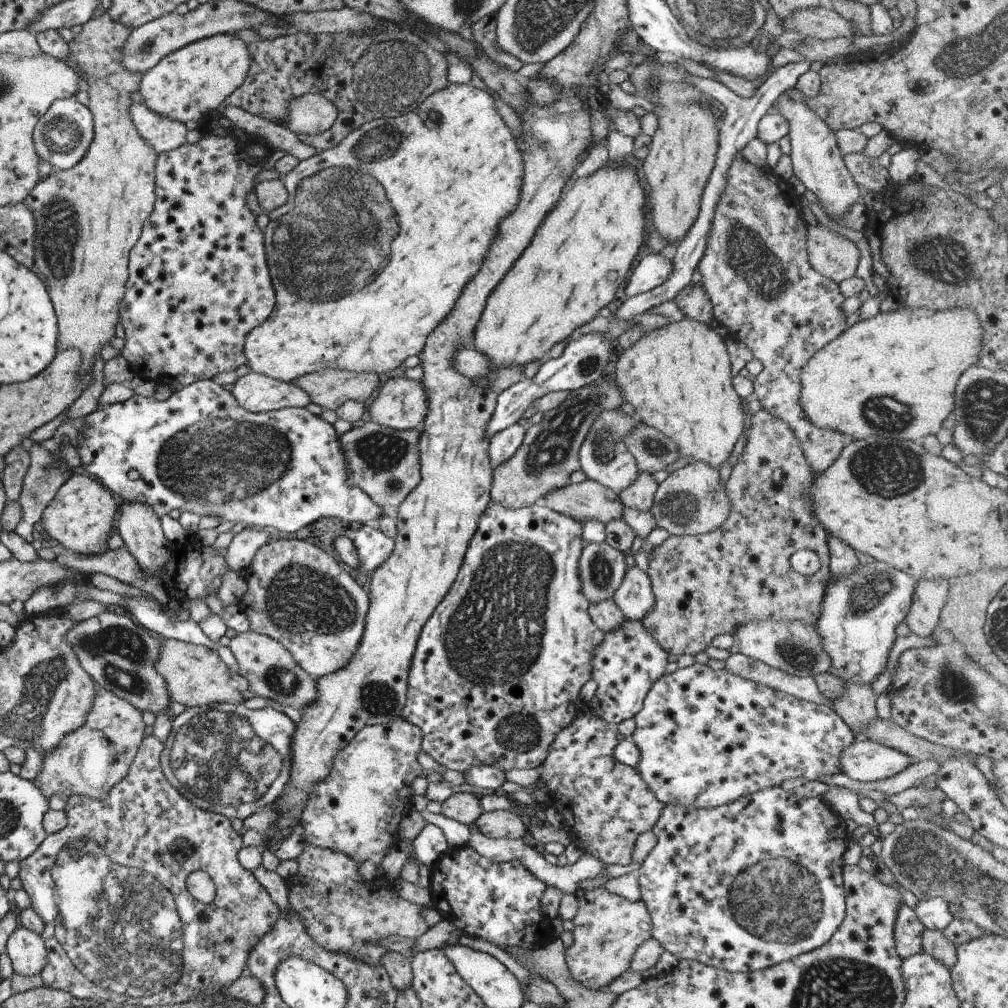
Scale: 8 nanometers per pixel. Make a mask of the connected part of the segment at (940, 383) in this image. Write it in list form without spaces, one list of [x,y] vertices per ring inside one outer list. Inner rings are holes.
[[[903,307],[881,313],[878,312],[867,319],[861,319],[854,323],[851,327],[847,327],[837,338],[828,342],[823,348],[819,348],[807,362],[803,368],[799,370],[799,384],[801,390],[799,391],[799,406],[805,414],[805,418],[813,426],[819,429],[831,429],[841,432],[847,439],[862,439],[871,434],[875,436],[883,436],[885,438],[894,438],[900,441],[919,442],[923,436],[935,436],[937,431],[941,428],[941,422],[952,414],[954,403],[954,390],[957,378],[967,370],[969,366],[977,365],[978,353],[981,349],[983,339],[983,329],[980,326],[977,315],[971,308],[955,307],[947,310],[931,310],[927,307]]]

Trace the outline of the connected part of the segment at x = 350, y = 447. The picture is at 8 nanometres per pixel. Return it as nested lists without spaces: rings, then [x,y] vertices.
[[[365,421],[363,426],[351,426],[350,430],[338,436],[349,472],[347,484],[360,488],[381,509],[397,507],[419,484],[417,440],[421,430],[422,422],[418,424],[418,428],[407,430],[395,430],[371,421]]]

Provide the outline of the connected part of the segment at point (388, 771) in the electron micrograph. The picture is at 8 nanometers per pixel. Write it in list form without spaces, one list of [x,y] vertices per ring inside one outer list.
[[[400,716],[383,725],[369,725],[359,729],[359,732],[335,754],[329,774],[323,780],[315,782],[315,786],[309,792],[297,829],[302,838],[305,838],[306,844],[345,854],[359,864],[370,860],[378,867],[389,848],[398,841],[396,832],[399,821],[406,812],[412,810],[410,784],[422,771],[417,763],[419,750],[421,730]]]

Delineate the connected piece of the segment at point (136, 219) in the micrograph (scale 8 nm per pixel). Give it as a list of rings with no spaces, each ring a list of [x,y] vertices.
[[[107,12],[87,20],[80,27],[81,31],[67,42],[69,54],[57,60],[61,60],[75,71],[81,87],[87,92],[86,107],[92,114],[93,138],[83,158],[75,166],[67,170],[52,170],[49,176],[37,181],[22,203],[31,210],[35,220],[33,260],[34,266],[45,278],[44,284],[47,284],[47,292],[56,316],[56,348],[79,350],[79,374],[85,374],[90,372],[101,346],[109,344],[114,336],[119,316],[117,306],[123,298],[128,276],[128,254],[137,242],[141,226],[153,208],[157,154],[151,146],[143,142],[129,118],[129,106],[133,104],[130,94],[139,90],[139,81],[143,78],[143,73],[131,72],[121,66],[121,50],[132,29],[123,26],[121,22],[111,20]]]

